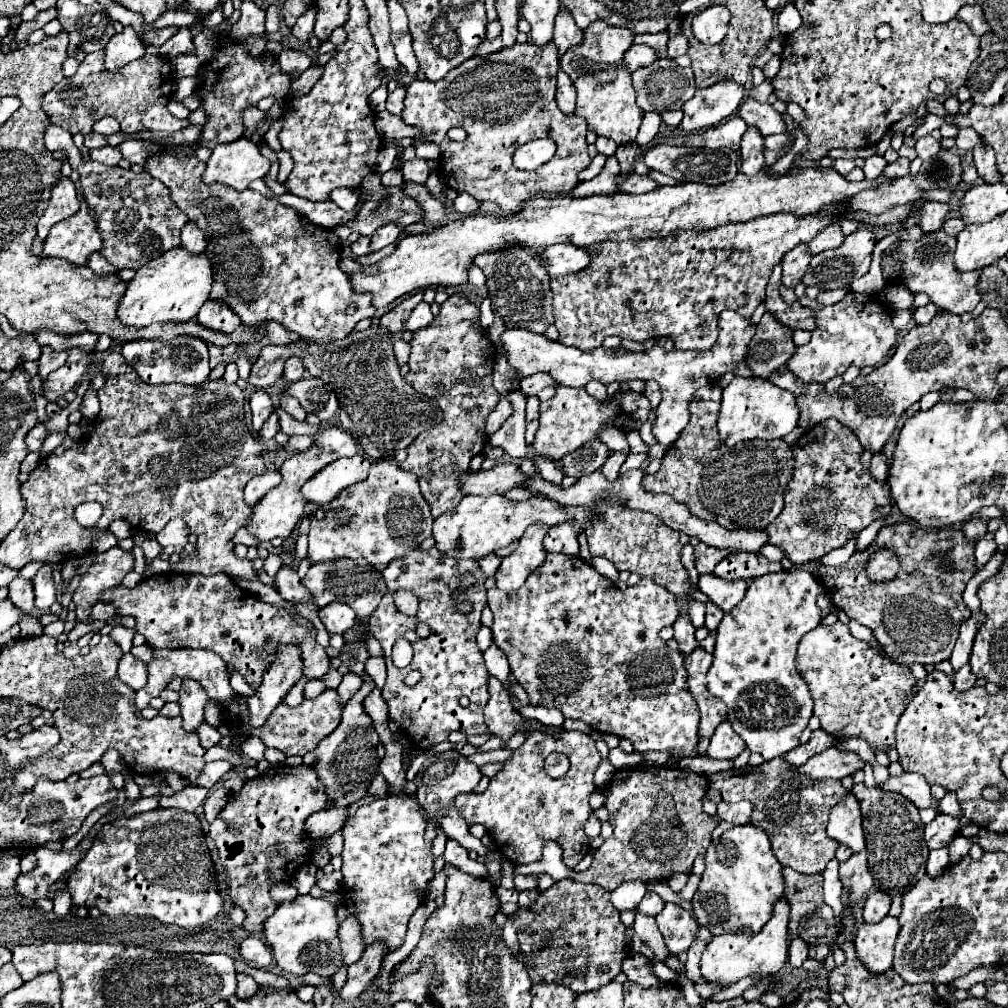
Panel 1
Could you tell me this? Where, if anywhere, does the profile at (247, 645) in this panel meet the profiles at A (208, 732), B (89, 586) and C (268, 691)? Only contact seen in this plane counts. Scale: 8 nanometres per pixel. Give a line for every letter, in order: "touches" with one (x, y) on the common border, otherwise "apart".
A: apart
B: touches (106, 589)
C: touches (272, 659)

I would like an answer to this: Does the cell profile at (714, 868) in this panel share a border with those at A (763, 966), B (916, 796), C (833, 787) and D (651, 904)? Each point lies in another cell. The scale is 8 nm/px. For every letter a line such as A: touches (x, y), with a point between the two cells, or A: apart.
A: touches (749, 927)
B: apart
C: touches (769, 841)
D: apart

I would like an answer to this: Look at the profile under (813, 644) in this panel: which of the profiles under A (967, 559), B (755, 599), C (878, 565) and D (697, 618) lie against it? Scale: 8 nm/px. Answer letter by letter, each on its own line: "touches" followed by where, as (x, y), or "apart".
A: touches (896, 661)
B: touches (799, 672)
C: apart
D: apart

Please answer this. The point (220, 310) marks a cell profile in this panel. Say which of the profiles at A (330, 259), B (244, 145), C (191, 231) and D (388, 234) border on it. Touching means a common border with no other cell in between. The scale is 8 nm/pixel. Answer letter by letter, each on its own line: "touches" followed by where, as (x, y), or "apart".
A: touches (228, 308)
B: apart
C: apart
D: apart

